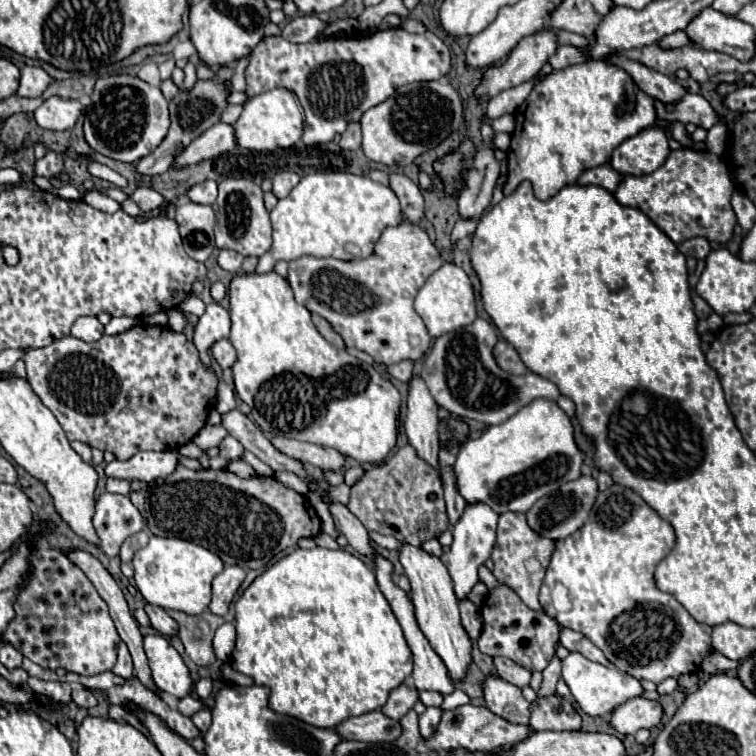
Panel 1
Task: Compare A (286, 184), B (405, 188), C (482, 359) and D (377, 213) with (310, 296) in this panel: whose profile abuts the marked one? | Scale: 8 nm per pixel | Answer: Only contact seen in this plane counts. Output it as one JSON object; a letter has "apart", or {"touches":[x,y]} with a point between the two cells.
{"A":"apart","B":{"touches":[411,221]},"C":{"touches":[429,347]},"D":{"touches":[321,257]}}

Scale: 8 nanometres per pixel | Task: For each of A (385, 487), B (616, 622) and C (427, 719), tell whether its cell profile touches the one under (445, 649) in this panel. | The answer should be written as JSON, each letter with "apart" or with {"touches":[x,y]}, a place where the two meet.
{"A":{"touches":[411,544]},"B":"apart","C":"apart"}

